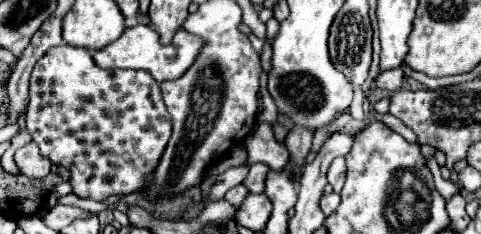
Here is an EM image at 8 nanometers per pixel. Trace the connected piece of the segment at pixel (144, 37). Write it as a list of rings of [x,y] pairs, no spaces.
[[[136,25],[132,29],[126,29],[120,39],[116,39],[114,43],[110,43],[108,47],[100,49],[94,53],[94,61],[98,67],[102,69],[112,69],[112,67],[120,67],[120,69],[144,69],[148,71],[158,83],[162,81],[172,81],[178,79],[186,73],[186,69],[194,63],[196,55],[202,49],[202,39],[198,39],[196,35],[178,29],[172,43],[170,45],[162,45],[158,39],[158,33],[150,27],[150,25]]]

